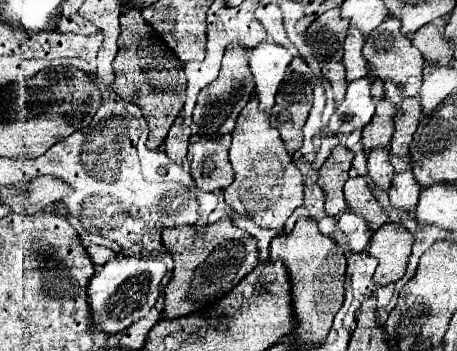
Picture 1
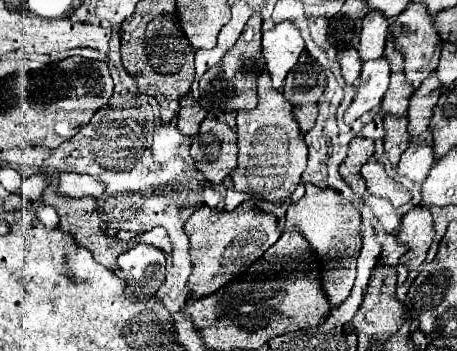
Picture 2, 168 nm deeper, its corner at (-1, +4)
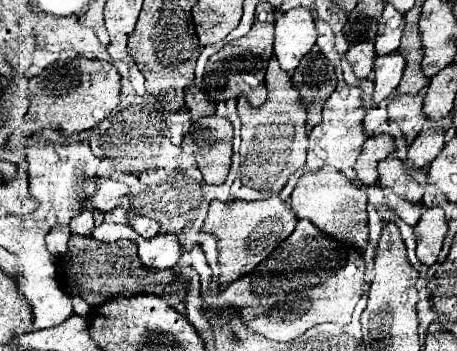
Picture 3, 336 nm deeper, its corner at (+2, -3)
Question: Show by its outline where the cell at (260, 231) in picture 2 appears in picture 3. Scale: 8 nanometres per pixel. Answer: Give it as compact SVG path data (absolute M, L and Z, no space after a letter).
M269 197L265 201L211 201L205 231L219 239L219 257L225 257L225 263L221 263L223 273L219 277L221 287L251 273L269 253L273 253L273 249L279 247L283 239L293 233L297 221L293 207L279 197Z

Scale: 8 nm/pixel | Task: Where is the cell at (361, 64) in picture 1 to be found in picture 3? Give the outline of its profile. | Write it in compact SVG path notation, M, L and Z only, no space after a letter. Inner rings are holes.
M389 5L389 15L385 15L379 23L379 31L377 31L377 37L375 37L375 49L377 49L377 55L387 55L387 53L393 53L397 51L399 43L401 43L401 33L403 33L403 27L405 27L405 19L403 15L393 7ZM401 17L401 23L399 25L393 25L389 27L387 23L389 21L397 21Z

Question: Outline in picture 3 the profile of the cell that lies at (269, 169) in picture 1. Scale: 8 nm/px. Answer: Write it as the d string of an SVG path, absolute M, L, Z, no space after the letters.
M271 57L267 73L265 73L265 83L267 83L267 101L261 107L251 107L247 103L247 97L237 99L237 113L241 117L241 181L245 185L255 187L255 163L257 163L257 173L259 173L259 183L265 191L271 191L277 195L283 185L287 183L289 175L295 173L295 169L305 167L305 151L307 151L307 109L303 107L299 91L293 87L291 75L287 75L277 57Z

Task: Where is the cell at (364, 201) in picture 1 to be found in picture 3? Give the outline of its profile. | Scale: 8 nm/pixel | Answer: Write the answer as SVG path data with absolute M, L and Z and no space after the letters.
M389 155L383 163L379 163L379 185L397 195L409 197L411 201L421 201L423 187L409 175L407 165L397 157Z

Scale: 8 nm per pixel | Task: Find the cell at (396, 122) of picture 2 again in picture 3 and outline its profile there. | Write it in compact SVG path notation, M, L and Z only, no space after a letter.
M425 91L415 93L415 95L411 95L411 93L399 95L399 97L391 99L391 103L387 107L389 119L393 119L401 127L407 143L411 143L425 125L423 97L425 97Z

